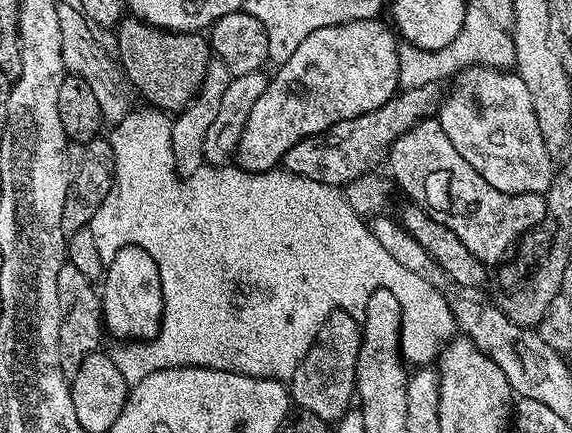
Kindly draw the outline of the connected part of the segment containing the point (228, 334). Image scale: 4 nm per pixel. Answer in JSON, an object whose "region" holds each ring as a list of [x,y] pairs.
{"region":[[[134,108],[123,120],[116,122],[112,126],[113,134],[108,134],[107,140],[113,152],[113,186],[107,199],[103,199],[103,203],[99,203],[99,211],[95,211],[91,223],[88,225],[91,235],[95,235],[95,247],[99,247],[102,261],[107,263],[111,259],[115,259],[115,255],[123,247],[134,245],[147,251],[147,255],[151,255],[151,259],[155,259],[155,267],[159,267],[159,283],[163,293],[161,330],[146,344],[149,346],[142,353],[129,353],[128,347],[125,346],[128,344],[125,343],[117,343],[117,346],[111,349],[115,367],[125,380],[126,386],[135,386],[143,379],[147,379],[147,375],[161,373],[164,369],[186,369],[187,367],[218,369],[224,373],[238,373],[248,377],[287,383],[295,375],[295,367],[299,367],[299,363],[303,363],[303,355],[307,355],[307,351],[313,346],[313,340],[322,323],[331,314],[338,311],[364,310],[367,299],[376,289],[389,289],[391,295],[395,295],[395,299],[399,301],[402,358],[413,367],[429,367],[436,362],[441,350],[445,348],[455,333],[452,304],[448,300],[445,302],[444,295],[436,289],[438,286],[434,282],[418,274],[413,274],[387,253],[386,248],[376,239],[366,218],[351,211],[351,203],[347,203],[344,192],[338,186],[319,183],[315,179],[307,179],[303,175],[295,175],[284,167],[268,169],[265,173],[248,173],[240,167],[202,167],[190,177],[182,179],[175,167],[175,157],[171,151],[172,120],[160,109],[141,108],[145,109]]]}

